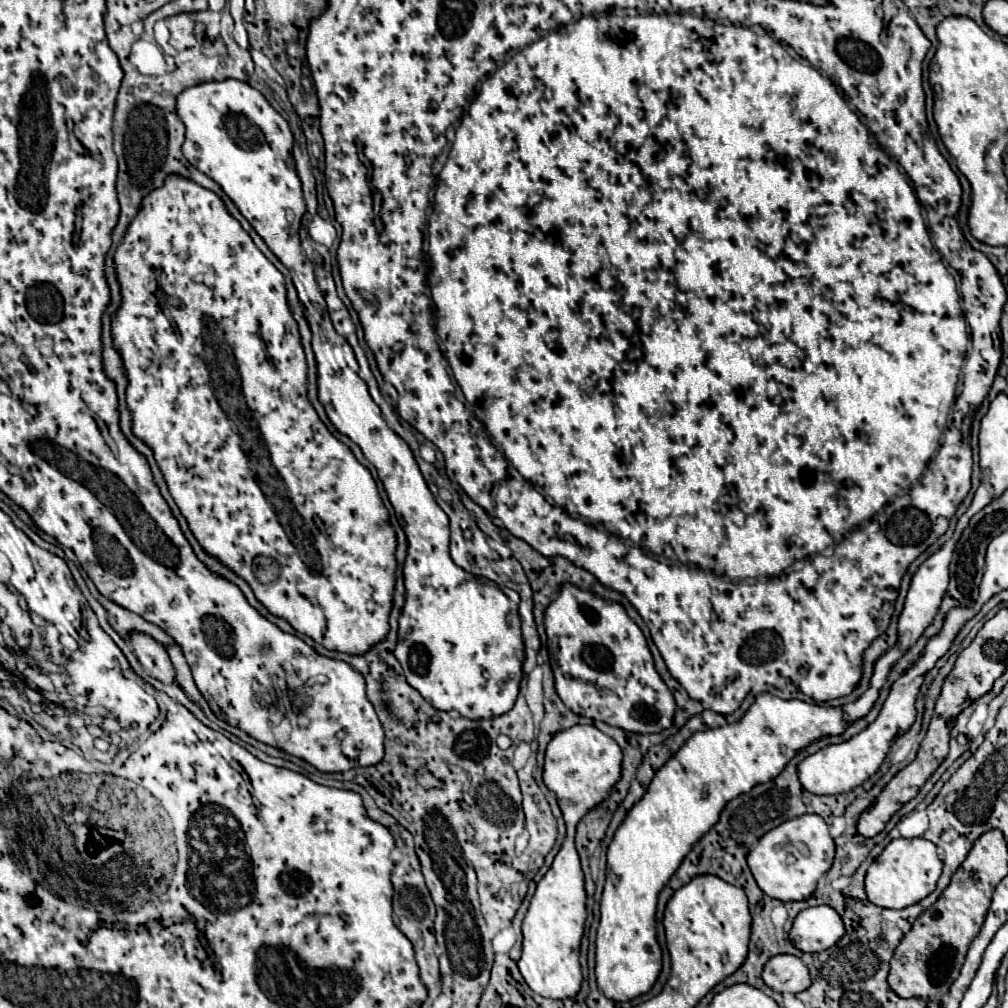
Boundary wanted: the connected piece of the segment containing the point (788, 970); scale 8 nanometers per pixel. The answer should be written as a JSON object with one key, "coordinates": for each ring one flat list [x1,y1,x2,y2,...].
{"coordinates":[[794,955,772,957,762,973,764,983,778,993,800,993,810,987,808,967]]}

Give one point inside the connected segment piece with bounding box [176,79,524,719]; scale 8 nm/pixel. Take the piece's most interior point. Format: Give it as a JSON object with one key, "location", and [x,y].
{"location":[460,646]}

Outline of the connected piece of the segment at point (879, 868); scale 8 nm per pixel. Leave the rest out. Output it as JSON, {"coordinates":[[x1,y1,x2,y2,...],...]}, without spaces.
{"coordinates":[[894,839,886,845,880,857,870,865,866,873,866,895,868,899,886,909,904,909,924,897,928,897,942,875,942,859,938,847,928,839]]}

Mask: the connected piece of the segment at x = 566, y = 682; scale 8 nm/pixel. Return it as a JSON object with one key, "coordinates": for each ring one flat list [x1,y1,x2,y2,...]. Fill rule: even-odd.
{"coordinates":[[562,587,562,595,558,595,558,599,554,599,554,603,550,603,550,607,546,609,544,623,556,691,568,709,572,709,576,715,604,721,612,727,640,735,660,733,672,727,676,711,674,695,654,669,646,637,642,635,638,625,628,619,622,605,608,603,604,599,598,599,596,595,586,595,586,591,578,591,576,587]]}

